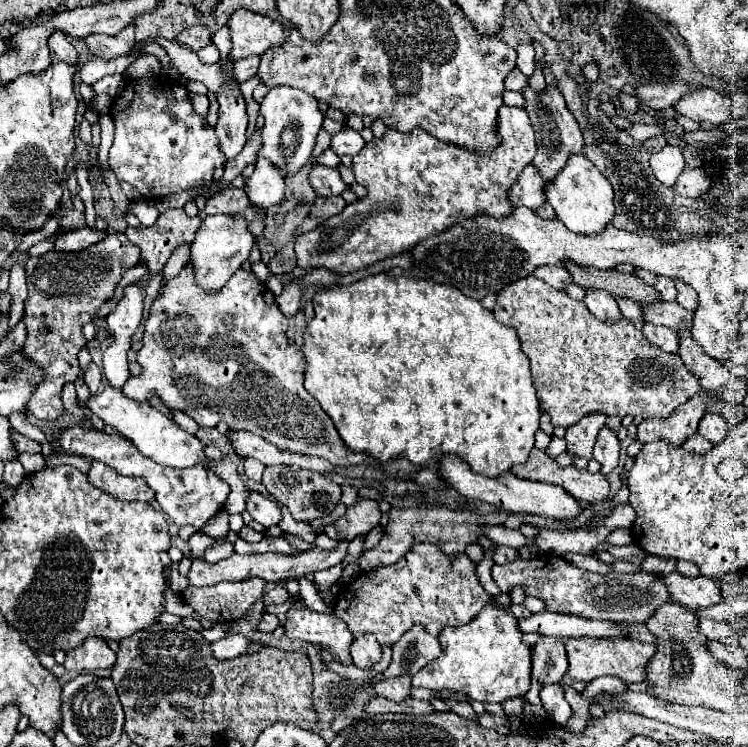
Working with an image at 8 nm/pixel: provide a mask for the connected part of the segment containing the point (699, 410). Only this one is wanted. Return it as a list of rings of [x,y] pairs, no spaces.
[[[699,392],[669,418],[643,420],[637,426],[635,440],[639,440],[641,444],[655,442],[655,440],[667,440],[669,446],[681,446],[689,436],[693,436],[697,432],[699,420],[703,418],[705,406],[709,400],[717,400],[717,396]]]

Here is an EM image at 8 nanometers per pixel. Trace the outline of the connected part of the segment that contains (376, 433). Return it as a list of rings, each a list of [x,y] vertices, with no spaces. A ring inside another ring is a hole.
[[[375,274],[365,280],[353,282],[349,286],[333,286],[313,298],[315,306],[323,306],[327,310],[315,310],[315,318],[307,324],[303,336],[303,354],[307,358],[305,370],[305,388],[307,392],[321,404],[321,408],[333,420],[339,436],[353,452],[365,452],[379,462],[389,462],[395,458],[407,458],[415,466],[429,466],[441,462],[445,454],[455,454],[463,458],[471,466],[473,472],[497,478],[505,474],[515,464],[527,462],[529,452],[535,444],[535,432],[539,430],[541,418],[541,402],[535,394],[533,378],[529,372],[529,358],[523,354],[521,344],[513,328],[499,324],[489,310],[481,306],[481,302],[465,298],[457,288],[435,284],[433,280],[415,280],[415,278],[389,278],[385,274]]]

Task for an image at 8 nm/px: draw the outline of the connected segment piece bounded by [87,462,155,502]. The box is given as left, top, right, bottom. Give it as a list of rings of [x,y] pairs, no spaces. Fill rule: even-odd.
[[[93,462],[87,478],[95,488],[99,488],[119,500],[129,500],[129,502],[131,500],[137,500],[137,502],[155,500],[155,494],[149,488],[149,484],[145,482],[145,478],[117,474],[113,468],[109,468],[103,462]]]

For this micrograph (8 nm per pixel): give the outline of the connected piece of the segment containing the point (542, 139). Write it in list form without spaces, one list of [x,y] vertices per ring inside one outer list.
[[[529,86],[523,90],[525,96],[525,110],[531,116],[531,124],[535,130],[535,140],[537,140],[537,154],[533,158],[533,166],[541,170],[541,178],[545,178],[545,184],[551,182],[559,170],[563,170],[565,162],[569,160],[571,154],[583,154],[583,136],[577,126],[577,120],[573,114],[567,110],[565,98],[557,88],[545,88],[545,92],[537,94]]]

